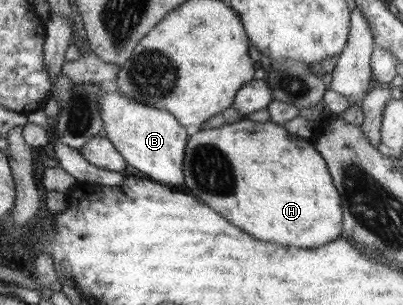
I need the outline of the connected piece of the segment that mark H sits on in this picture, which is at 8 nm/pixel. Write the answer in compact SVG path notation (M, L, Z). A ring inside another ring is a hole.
M245 118L232 124L225 124L223 127L192 130L189 135L189 144L186 146L185 164L182 169L187 176L185 188L191 190L191 194L195 194L195 198L199 198L201 202L207 202L207 206L211 206L213 210L219 210L219 214L223 214L223 218L227 218L227 222L235 222L235 226L239 226L243 232L251 234L253 238L259 238L261 242L273 242L273 244L294 246L295 248L320 248L320 246L338 240L343 232L341 230L341 212L343 212L341 196L334 185L326 159L322 157L322 153L314 146L312 140L289 134L285 127L278 123L253 122Z

